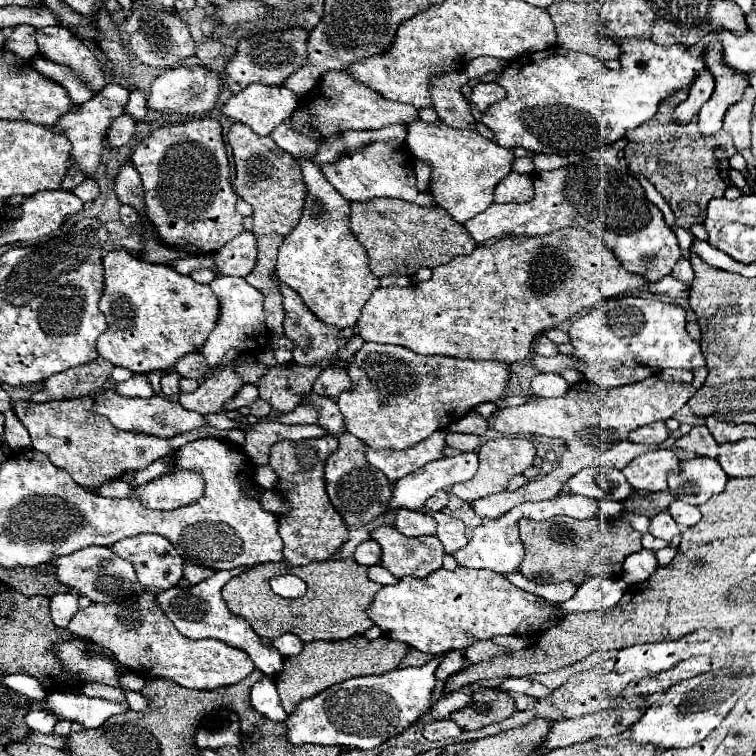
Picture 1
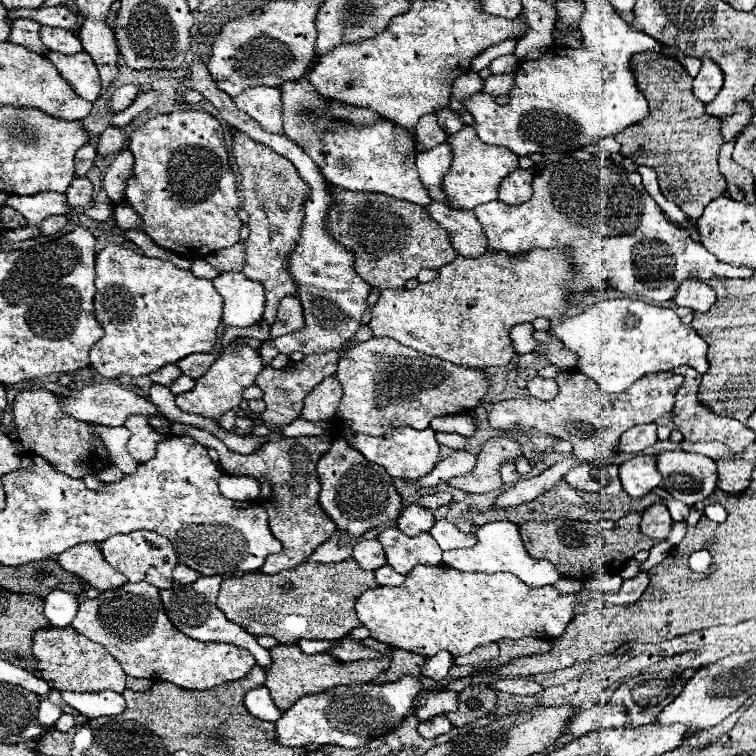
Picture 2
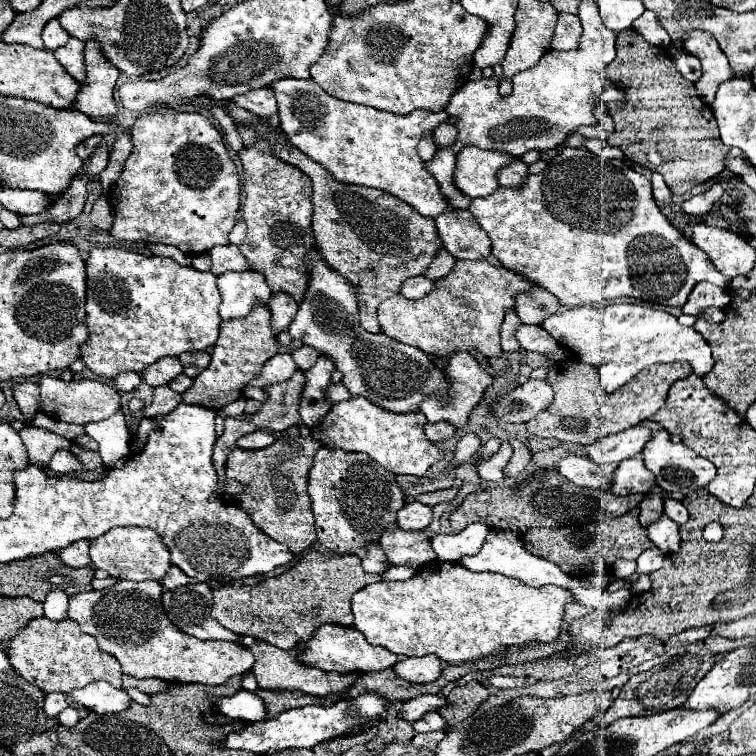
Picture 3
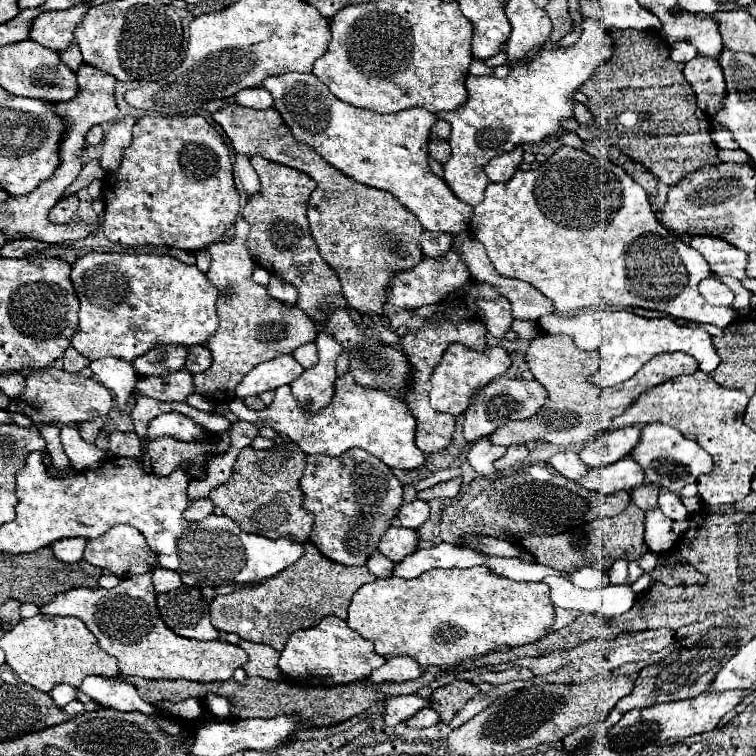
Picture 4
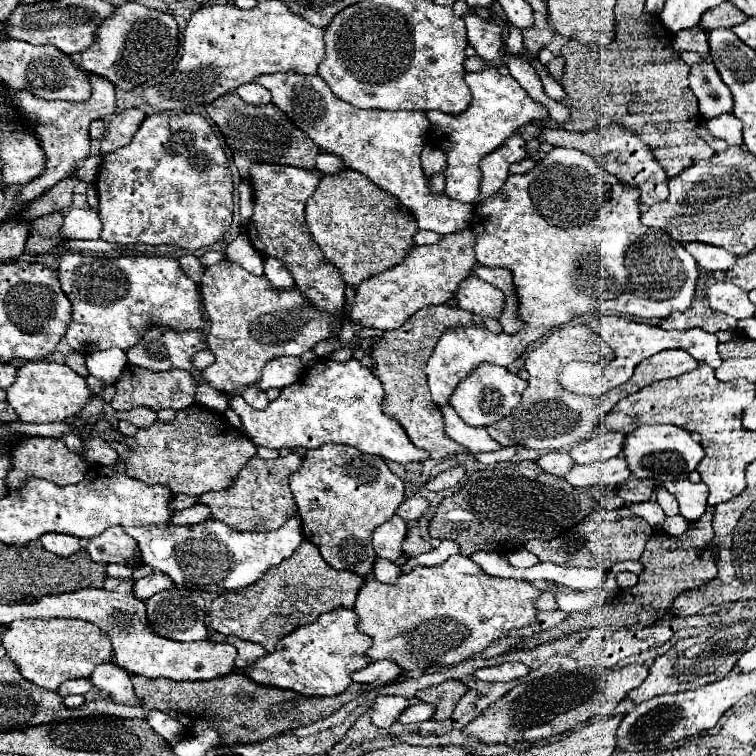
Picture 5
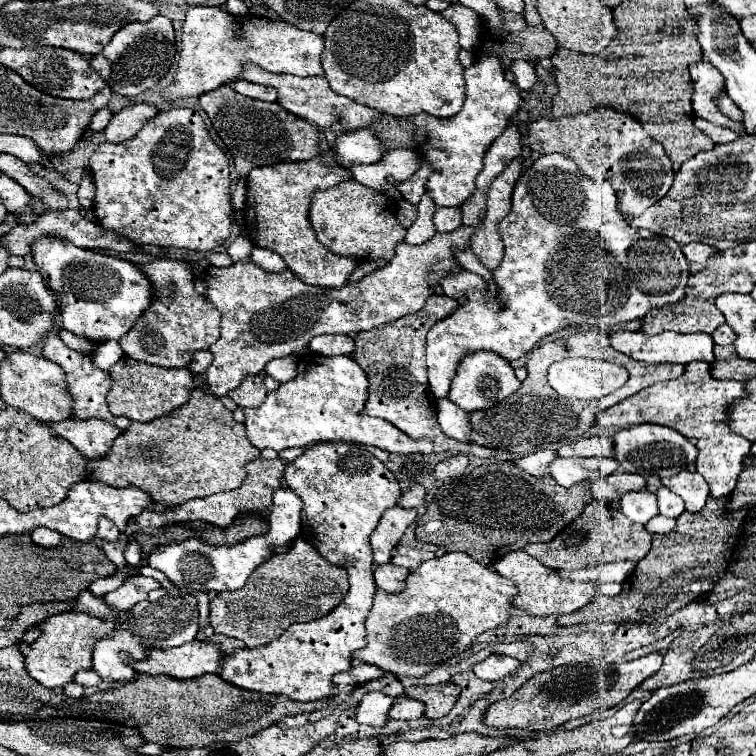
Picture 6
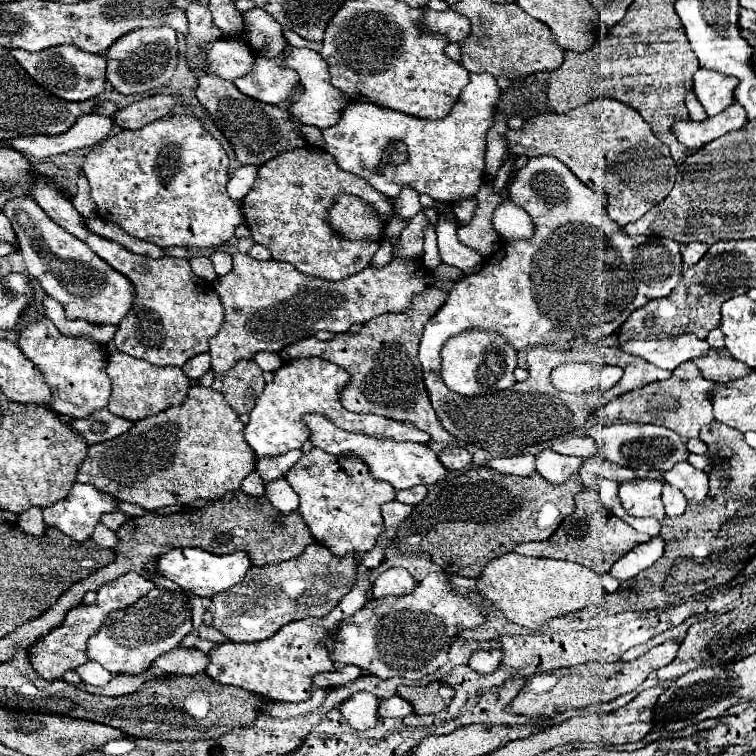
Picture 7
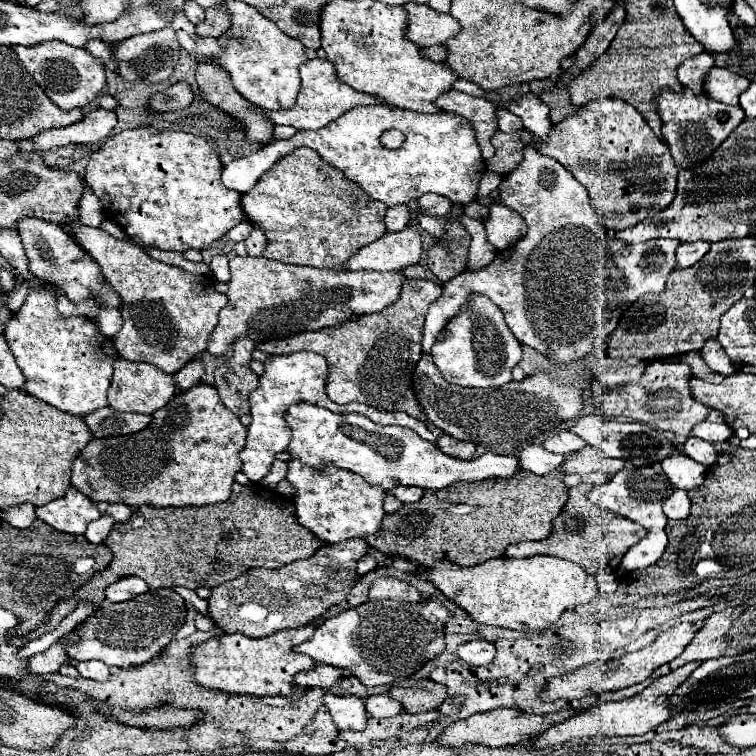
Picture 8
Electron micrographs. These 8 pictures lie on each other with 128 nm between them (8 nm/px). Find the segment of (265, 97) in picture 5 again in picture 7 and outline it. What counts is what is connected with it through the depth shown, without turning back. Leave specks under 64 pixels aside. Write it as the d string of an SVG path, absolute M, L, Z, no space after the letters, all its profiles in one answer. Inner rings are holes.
M282 54L272 60L256 56L256 68L248 76L234 80L236 88L254 100L276 106L284 104L298 84L298 76L288 68L280 68L280 62Z

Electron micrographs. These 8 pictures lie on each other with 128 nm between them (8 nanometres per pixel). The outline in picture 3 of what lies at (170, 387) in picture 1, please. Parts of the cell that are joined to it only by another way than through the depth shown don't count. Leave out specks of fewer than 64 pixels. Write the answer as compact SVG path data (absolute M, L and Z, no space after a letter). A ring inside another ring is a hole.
M168 358L168 360L158 360L152 364L152 368L146 368L142 372L142 378L150 386L162 386L168 384L172 378L176 378L182 372L182 364L178 358Z

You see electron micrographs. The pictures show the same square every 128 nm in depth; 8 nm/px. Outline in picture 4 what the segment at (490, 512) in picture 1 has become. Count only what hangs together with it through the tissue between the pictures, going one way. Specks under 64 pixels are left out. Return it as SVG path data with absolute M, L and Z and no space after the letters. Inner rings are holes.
M538 334L528 352L526 362L530 366L530 372L534 378L548 390L548 402L544 404L544 410L540 410L536 416L522 420L522 422L506 422L500 426L494 434L490 434L492 444L514 444L520 442L520 434L568 434L568 446L570 444L582 444L596 438L600 432L610 430L612 420L630 408L630 404L642 394L658 384L682 376L682 374L694 374L698 370L696 360L692 356L682 352L668 352L652 358L636 376L622 382L614 388L598 388L590 382L590 374L596 372L596 366L600 366L600 356L596 352L580 352L568 336L552 336L552 334Z

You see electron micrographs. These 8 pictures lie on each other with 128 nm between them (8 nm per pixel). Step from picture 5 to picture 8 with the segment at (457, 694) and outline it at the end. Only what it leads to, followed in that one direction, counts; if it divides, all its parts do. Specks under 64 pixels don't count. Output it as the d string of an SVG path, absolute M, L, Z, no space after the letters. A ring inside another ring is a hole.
M420 680L412 688L392 686L390 696L398 700L406 712L418 714L418 712L428 712L428 710L438 708L446 700L448 690L444 684L438 684L432 680Z

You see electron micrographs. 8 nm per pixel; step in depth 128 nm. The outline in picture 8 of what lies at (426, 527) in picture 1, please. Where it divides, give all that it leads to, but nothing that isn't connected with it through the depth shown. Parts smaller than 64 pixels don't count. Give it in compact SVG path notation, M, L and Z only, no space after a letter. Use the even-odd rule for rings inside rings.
M398 486L398 488L392 490L392 494L394 494L398 500L402 500L402 502L416 502L416 500L422 498L424 490L422 490L422 488L406 488L406 486Z

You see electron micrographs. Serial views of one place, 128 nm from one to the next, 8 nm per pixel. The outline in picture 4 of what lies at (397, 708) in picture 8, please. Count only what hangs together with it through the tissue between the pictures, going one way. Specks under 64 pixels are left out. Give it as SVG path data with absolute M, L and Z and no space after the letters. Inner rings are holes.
M422 708L416 716L412 716L412 718L406 720L406 724L408 724L410 728L430 728L430 726L434 726L434 724L438 724L438 722L440 722L440 716L438 716L438 712L432 710L432 708Z

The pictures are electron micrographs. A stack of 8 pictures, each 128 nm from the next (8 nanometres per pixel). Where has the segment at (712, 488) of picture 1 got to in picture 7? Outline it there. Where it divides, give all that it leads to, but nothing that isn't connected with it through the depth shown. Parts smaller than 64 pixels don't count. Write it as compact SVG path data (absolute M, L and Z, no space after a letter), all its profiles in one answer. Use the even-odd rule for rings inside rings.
M600 422L600 424L592 426L588 434L598 442L606 460L610 460L614 464L620 464L620 466L628 466L632 470L640 470L640 472L672 470L674 464L684 462L690 456L684 440L674 430L668 430L664 426L638 424L638 422L634 422L634 424L628 424L628 422L620 422L620 424Z

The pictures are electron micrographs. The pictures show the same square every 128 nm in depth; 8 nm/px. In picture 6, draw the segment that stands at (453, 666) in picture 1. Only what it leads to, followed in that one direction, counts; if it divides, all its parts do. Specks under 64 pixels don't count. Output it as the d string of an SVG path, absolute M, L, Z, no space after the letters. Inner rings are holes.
M362 662L362 664L354 664L352 670L348 670L348 672L336 674L334 676L334 684L352 684L352 686L358 686L358 684L376 680L380 676L384 676L384 670L380 670L374 664L364 664Z

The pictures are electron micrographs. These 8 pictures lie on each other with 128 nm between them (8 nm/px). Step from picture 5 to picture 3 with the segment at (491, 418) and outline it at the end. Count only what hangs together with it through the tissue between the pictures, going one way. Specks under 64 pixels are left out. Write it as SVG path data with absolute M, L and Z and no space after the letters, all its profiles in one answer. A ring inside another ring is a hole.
M528 380L526 384L510 390L498 402L498 416L506 422L528 422L540 410L548 408L554 400L554 390L546 380ZM464 434L456 446L452 460L450 460L450 468L456 468L456 466L472 460L476 456L478 448L480 448L480 438L476 434Z

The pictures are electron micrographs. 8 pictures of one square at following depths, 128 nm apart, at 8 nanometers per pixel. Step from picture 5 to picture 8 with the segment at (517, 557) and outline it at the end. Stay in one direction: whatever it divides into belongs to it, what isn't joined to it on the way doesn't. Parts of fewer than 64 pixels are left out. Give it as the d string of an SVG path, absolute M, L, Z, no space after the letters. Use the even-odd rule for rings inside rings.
M502 556L472 568L440 562L436 568L430 568L428 580L432 580L446 598L464 608L478 624L492 624L520 632L542 632L552 626L562 612L588 604L598 596L598 584L592 574L578 564L554 556Z

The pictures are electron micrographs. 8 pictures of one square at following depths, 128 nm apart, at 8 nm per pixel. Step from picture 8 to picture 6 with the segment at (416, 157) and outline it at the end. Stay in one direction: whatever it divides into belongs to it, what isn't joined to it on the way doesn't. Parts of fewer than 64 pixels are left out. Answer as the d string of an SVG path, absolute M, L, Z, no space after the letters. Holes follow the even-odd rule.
M486 52L464 70L466 78L466 102L460 114L450 118L436 118L430 114L410 116L416 124L416 148L432 164L434 174L428 178L426 190L436 206L462 206L474 192L474 180L482 170L482 158L486 148L506 130L510 118L520 110L522 96L514 82L504 78L504 68L496 52ZM370 130L348 132L336 138L336 154L342 164L374 164L382 158L382 146ZM238 178L238 184L234 188L234 198L232 198L234 208L240 210L244 206L244 200L246 200L246 180L244 178Z

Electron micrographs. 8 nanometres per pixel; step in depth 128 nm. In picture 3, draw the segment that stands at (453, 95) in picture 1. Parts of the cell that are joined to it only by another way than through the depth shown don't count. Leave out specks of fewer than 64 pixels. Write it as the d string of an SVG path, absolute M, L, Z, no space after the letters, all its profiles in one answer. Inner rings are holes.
M442 122L436 130L434 130L434 142L438 148L442 146L452 146L456 142L458 136L458 128L452 122Z

